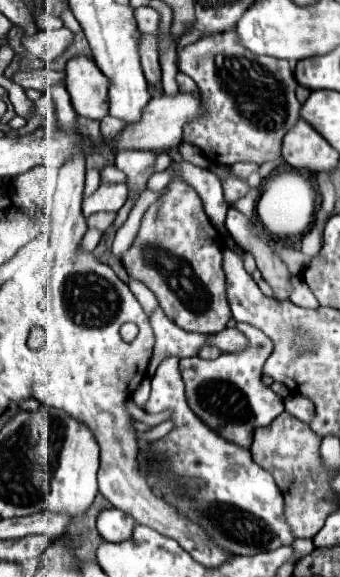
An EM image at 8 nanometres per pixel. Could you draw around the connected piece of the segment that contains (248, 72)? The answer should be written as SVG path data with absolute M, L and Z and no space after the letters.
M226 31L210 37L202 37L200 41L188 45L180 53L180 71L192 77L202 95L202 115L188 121L184 127L182 141L196 145L202 155L210 163L234 165L238 161L248 161L262 165L272 159L280 159L282 139L284 135L298 123L300 119L300 101L296 99L296 79L288 61L278 61L274 57L264 57L248 51L240 41L236 31Z

